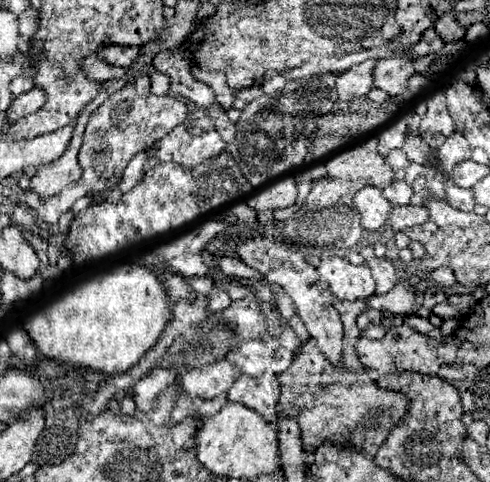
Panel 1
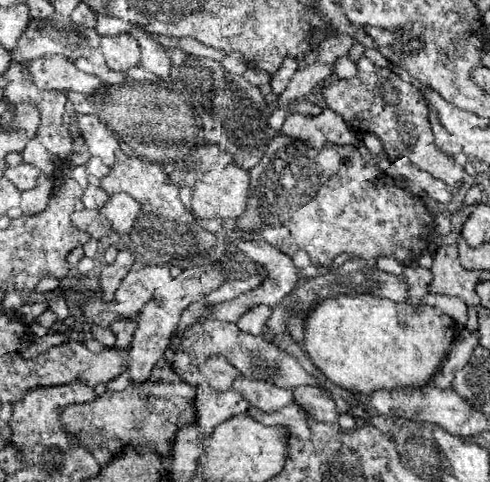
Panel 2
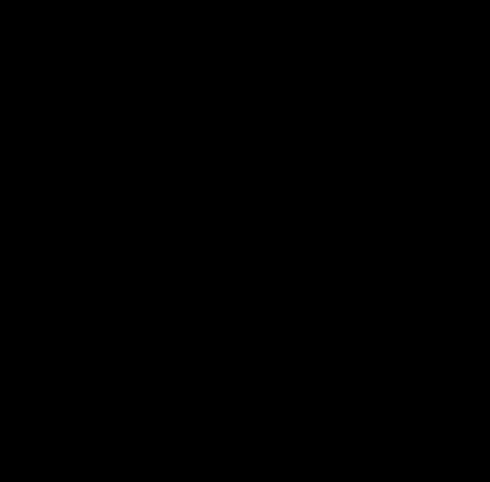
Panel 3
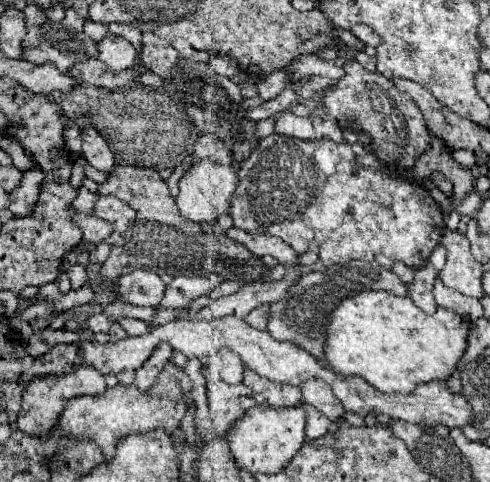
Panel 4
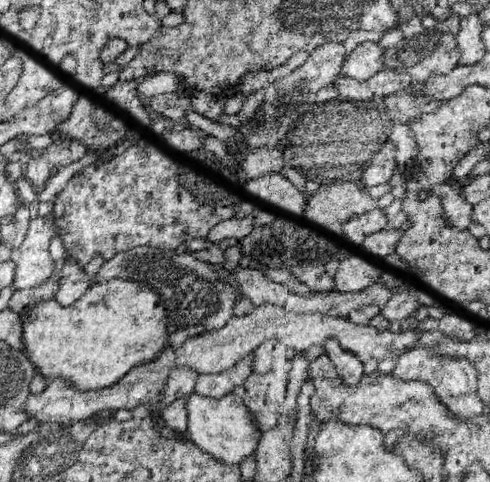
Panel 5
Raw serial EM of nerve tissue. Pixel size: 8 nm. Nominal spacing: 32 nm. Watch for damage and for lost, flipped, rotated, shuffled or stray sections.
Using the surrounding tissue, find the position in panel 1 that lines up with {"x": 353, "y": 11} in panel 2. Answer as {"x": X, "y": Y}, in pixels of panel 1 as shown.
{"x": 154, "y": 29}

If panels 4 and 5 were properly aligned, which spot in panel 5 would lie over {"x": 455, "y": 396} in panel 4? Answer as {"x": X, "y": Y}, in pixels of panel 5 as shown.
{"x": 37, "y": 392}

